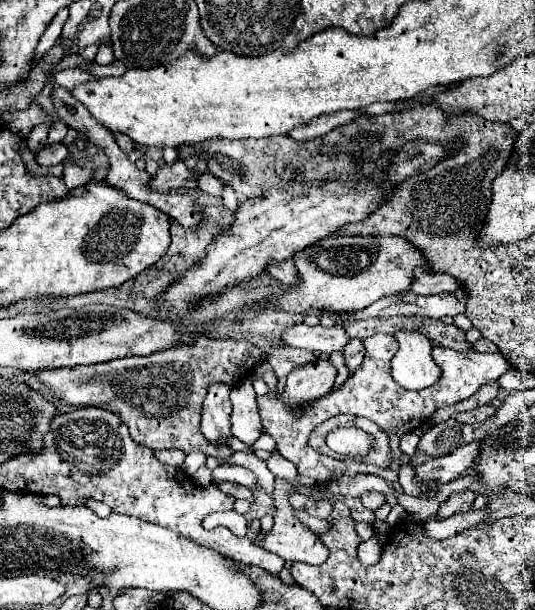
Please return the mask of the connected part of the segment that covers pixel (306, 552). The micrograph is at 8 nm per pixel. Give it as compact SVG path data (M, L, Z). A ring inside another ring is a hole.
M275 478L275 490L273 490L274 506L277 509L273 516L273 528L271 532L265 536L265 540L261 542L261 546L281 558L285 558L285 562L307 562L307 564L323 564L329 556L327 546L317 538L317 534L313 534L307 526L303 526L297 516L295 510L289 502L289 496L297 492L297 484L285 478Z

